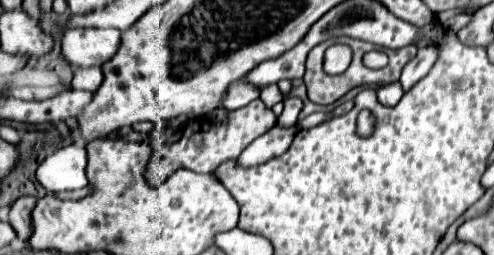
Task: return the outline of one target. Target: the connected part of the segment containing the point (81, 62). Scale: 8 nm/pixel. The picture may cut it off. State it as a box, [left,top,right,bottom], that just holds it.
[63,28,123,68]

